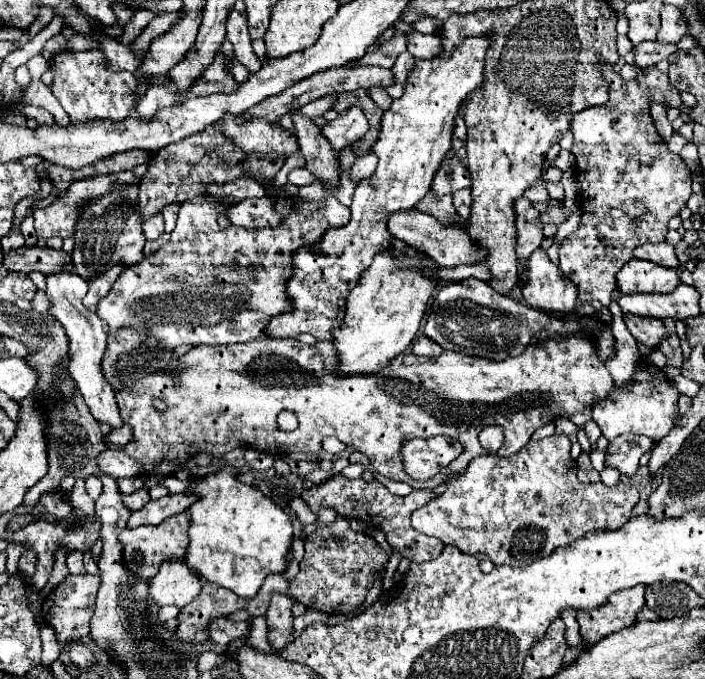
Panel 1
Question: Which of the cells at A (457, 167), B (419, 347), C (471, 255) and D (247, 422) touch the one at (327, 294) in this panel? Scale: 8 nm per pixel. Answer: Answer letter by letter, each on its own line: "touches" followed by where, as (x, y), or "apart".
A: touches (436, 170)
B: apart
C: touches (390, 216)
D: touches (280, 338)

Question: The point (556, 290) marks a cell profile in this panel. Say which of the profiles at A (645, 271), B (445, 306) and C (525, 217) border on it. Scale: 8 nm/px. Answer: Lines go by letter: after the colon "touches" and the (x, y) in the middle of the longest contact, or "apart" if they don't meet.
A: apart
B: touches (535, 307)
C: touches (528, 258)

